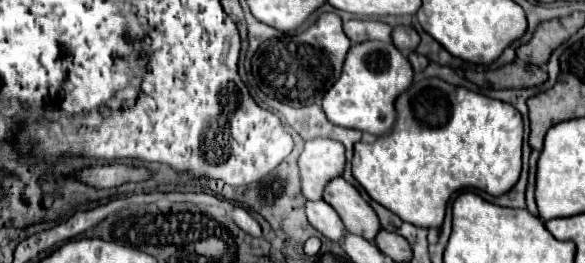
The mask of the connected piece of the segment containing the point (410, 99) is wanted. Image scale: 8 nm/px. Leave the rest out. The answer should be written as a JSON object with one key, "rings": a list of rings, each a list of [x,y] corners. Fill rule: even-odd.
{"rings":[[[424,78],[396,98],[396,114],[396,126],[388,136],[376,138],[372,144],[354,144],[352,176],[372,200],[378,200],[402,220],[422,228],[442,226],[446,202],[456,190],[478,188],[492,196],[502,196],[516,184],[522,170],[524,128],[522,116],[514,106],[462,86],[452,86],[440,78]]]}

